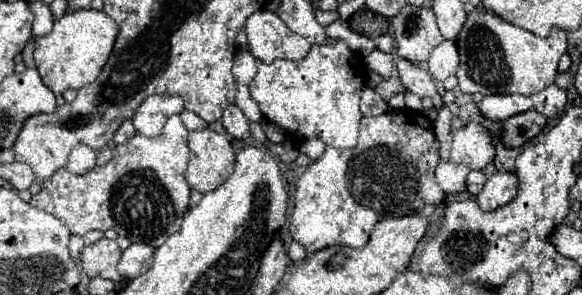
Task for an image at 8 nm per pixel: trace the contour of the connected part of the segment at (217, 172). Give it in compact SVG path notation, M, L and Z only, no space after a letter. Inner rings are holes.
M210 129L190 131L190 163L186 181L192 191L216 191L234 171L234 151L228 139Z

